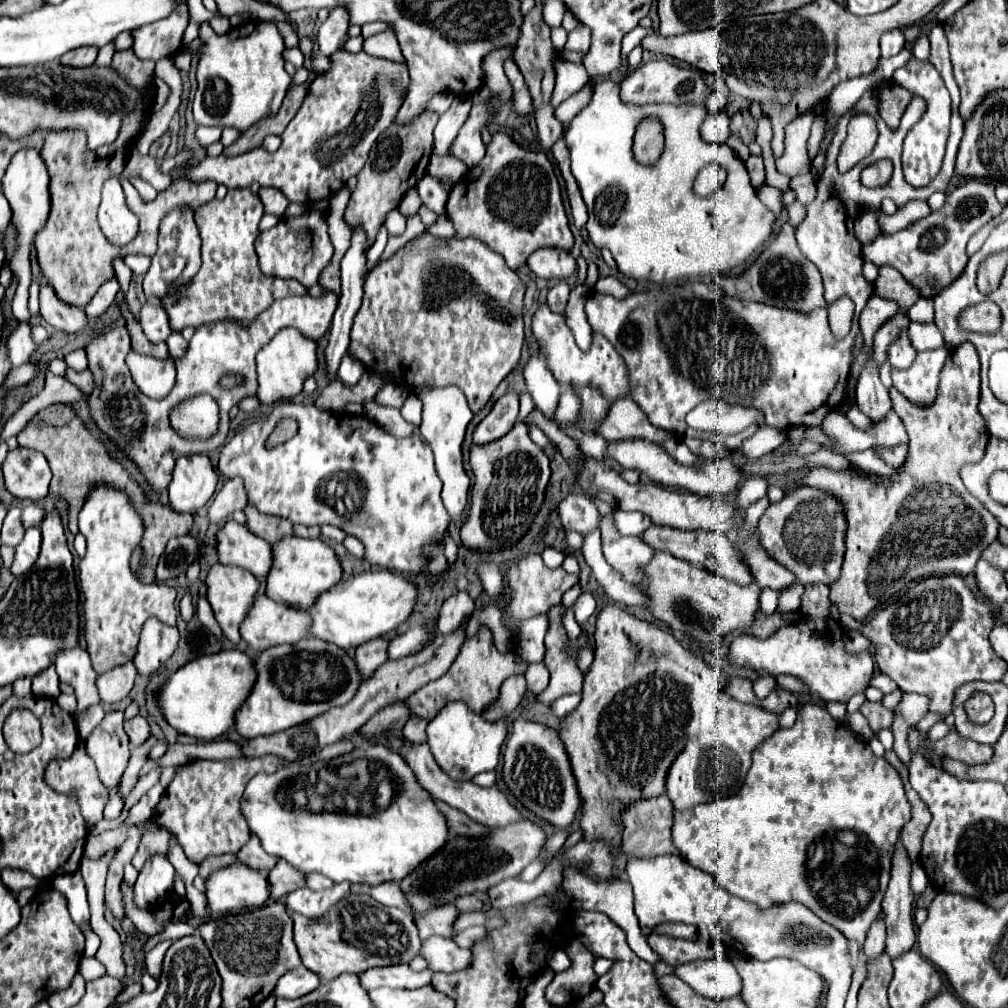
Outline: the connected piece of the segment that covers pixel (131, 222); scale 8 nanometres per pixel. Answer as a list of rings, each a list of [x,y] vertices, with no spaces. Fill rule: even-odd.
[[[108,180],[102,190],[102,204],[98,210],[98,222],[104,236],[116,244],[128,244],[138,233],[138,218],[126,206],[120,180]]]

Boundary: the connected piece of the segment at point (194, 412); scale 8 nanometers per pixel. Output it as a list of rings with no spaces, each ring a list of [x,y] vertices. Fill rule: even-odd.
[[[196,396],[180,404],[170,420],[184,438],[208,438],[218,428],[218,406],[210,396]]]

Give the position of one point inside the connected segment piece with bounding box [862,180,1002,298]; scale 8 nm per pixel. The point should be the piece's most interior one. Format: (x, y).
(930, 253)

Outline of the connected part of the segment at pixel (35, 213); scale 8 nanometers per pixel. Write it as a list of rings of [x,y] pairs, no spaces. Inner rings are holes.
[[[20,150],[12,156],[10,166],[6,168],[6,174],[2,178],[2,192],[12,206],[12,224],[16,228],[16,252],[10,258],[10,268],[12,268],[12,272],[16,272],[19,284],[12,300],[12,314],[20,322],[24,322],[24,320],[30,320],[30,312],[28,312],[28,289],[32,280],[30,252],[34,246],[36,234],[46,226],[48,214],[52,210],[50,176],[48,176],[46,164],[38,152]]]

